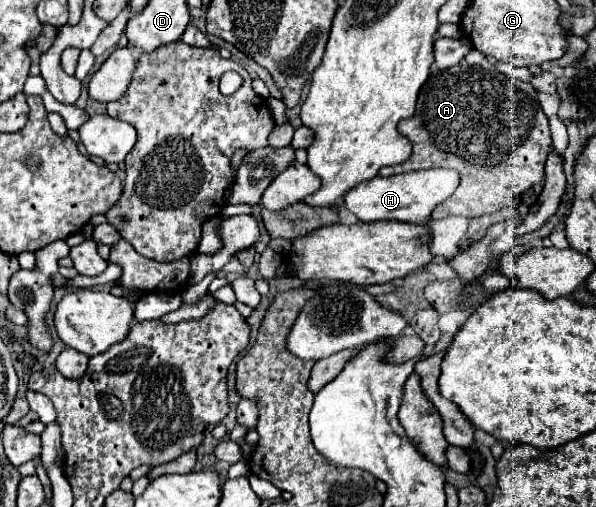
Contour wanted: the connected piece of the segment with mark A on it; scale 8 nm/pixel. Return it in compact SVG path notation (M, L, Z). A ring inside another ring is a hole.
M463 61L451 69L431 73L419 91L415 115L399 121L399 131L413 143L413 155L401 165L383 167L379 175L397 175L433 167L449 167L461 175L455 195L433 211L433 219L445 219L449 215L473 219L487 213L499 213L507 207L517 209L521 205L521 195L545 179L545 159L551 149L551 137L537 91L531 83L523 83L493 69L471 67Z

